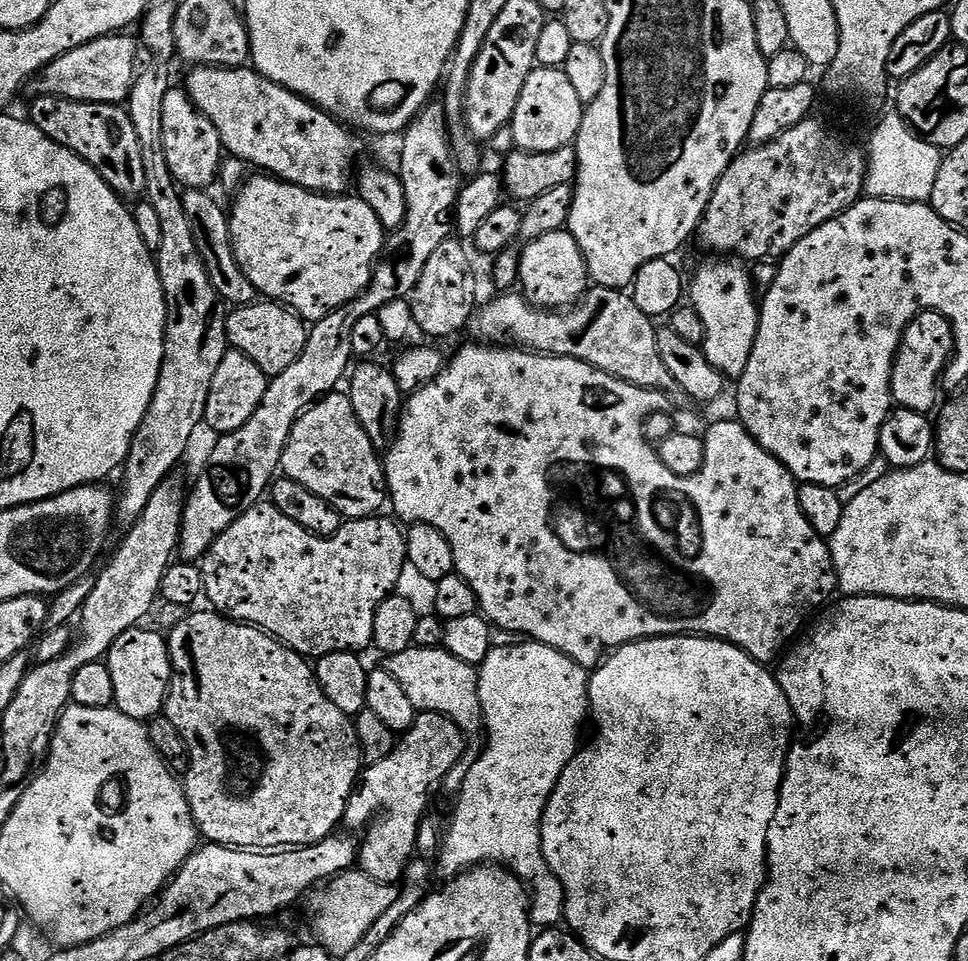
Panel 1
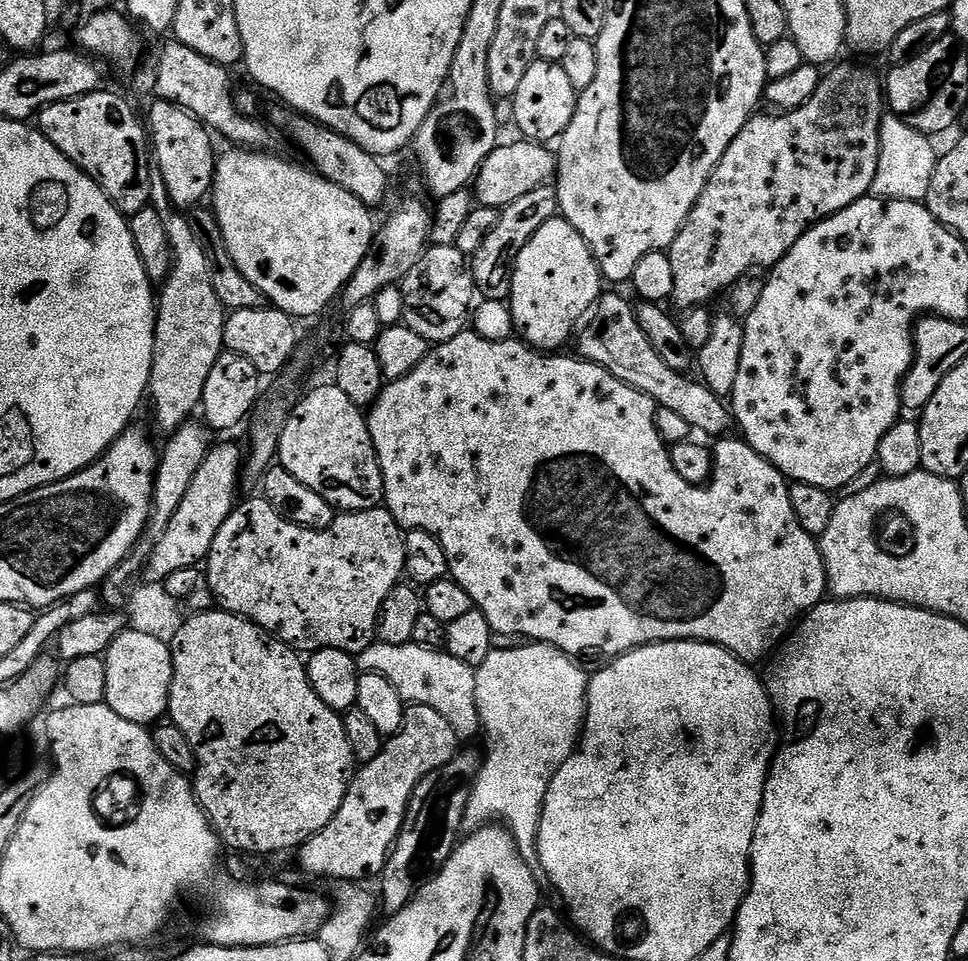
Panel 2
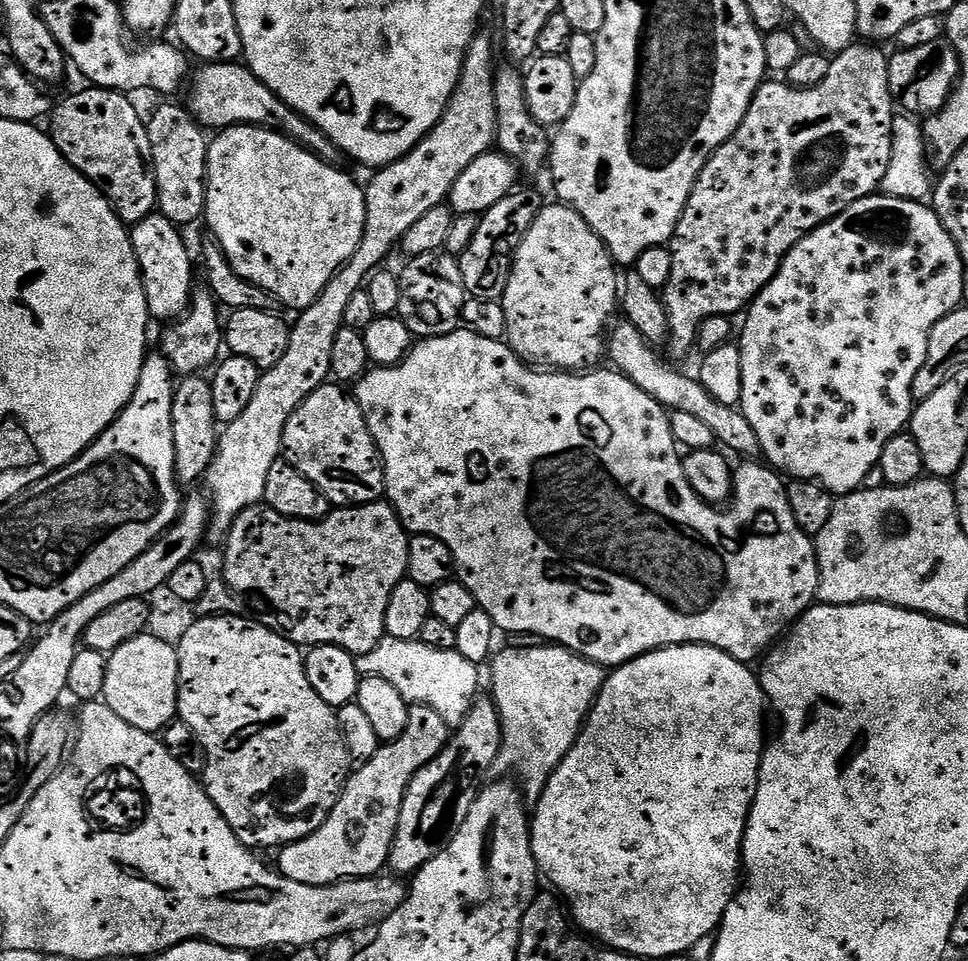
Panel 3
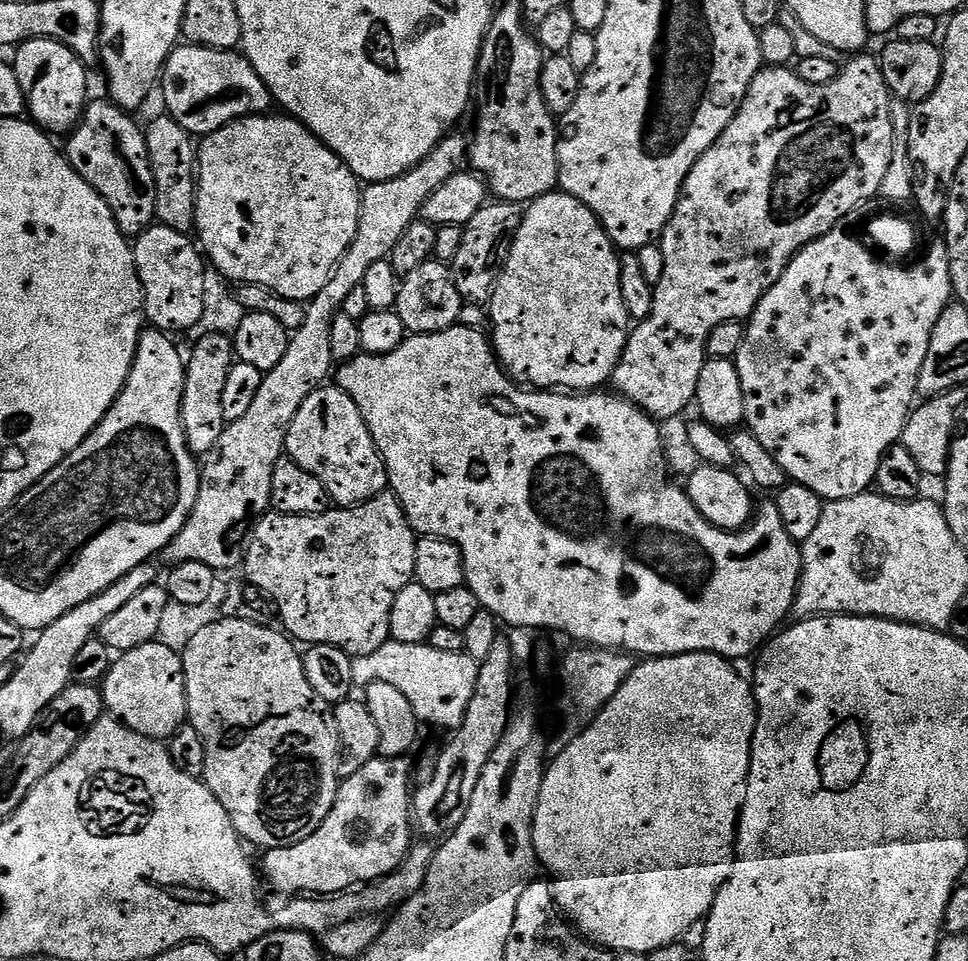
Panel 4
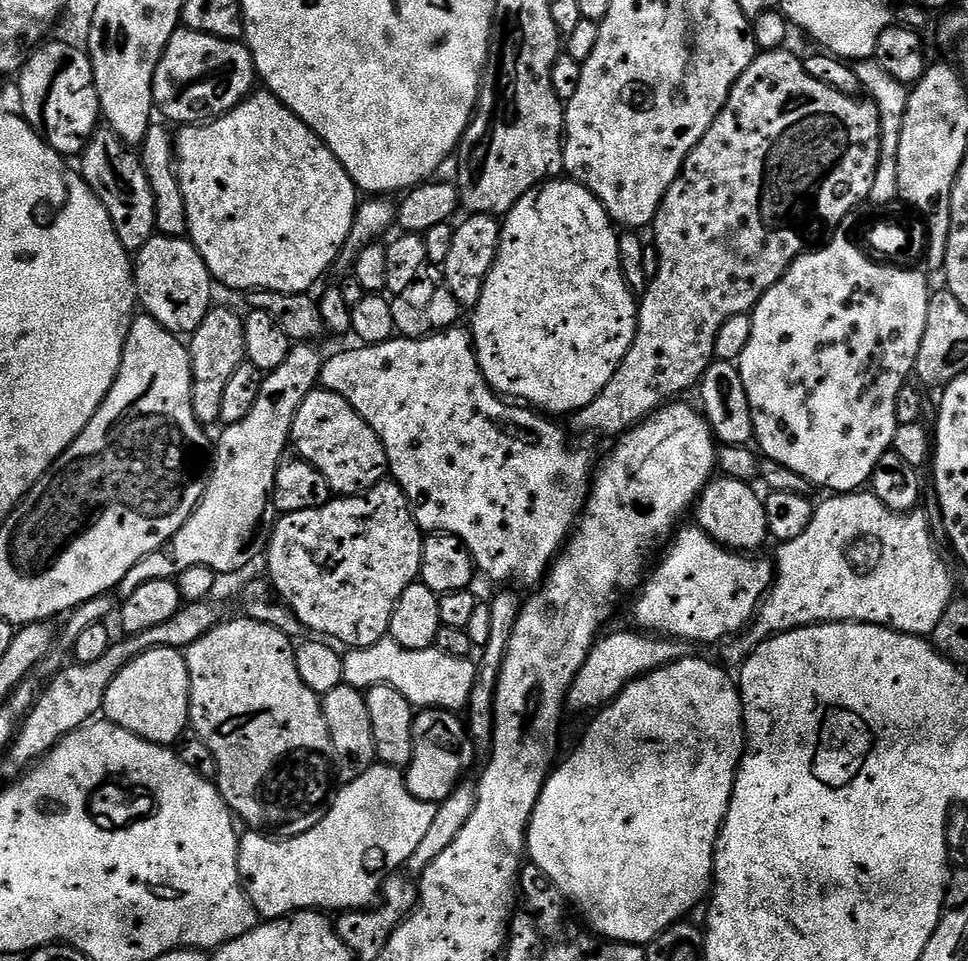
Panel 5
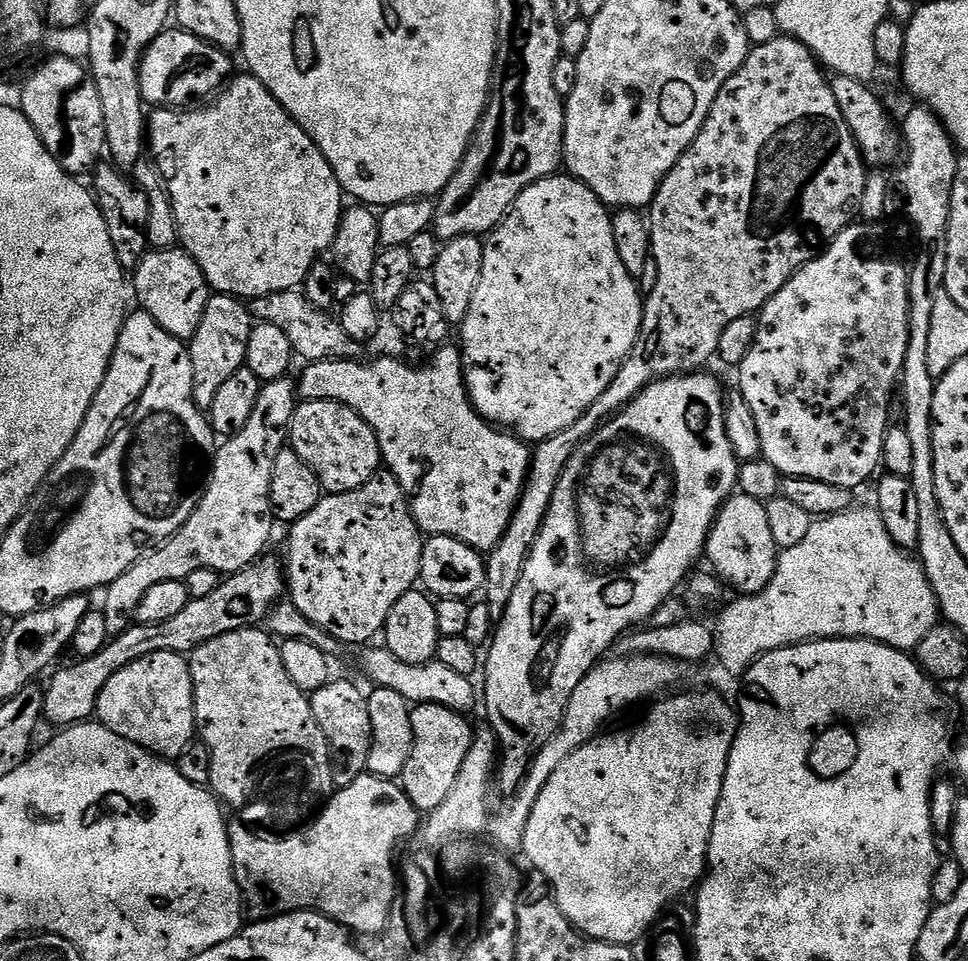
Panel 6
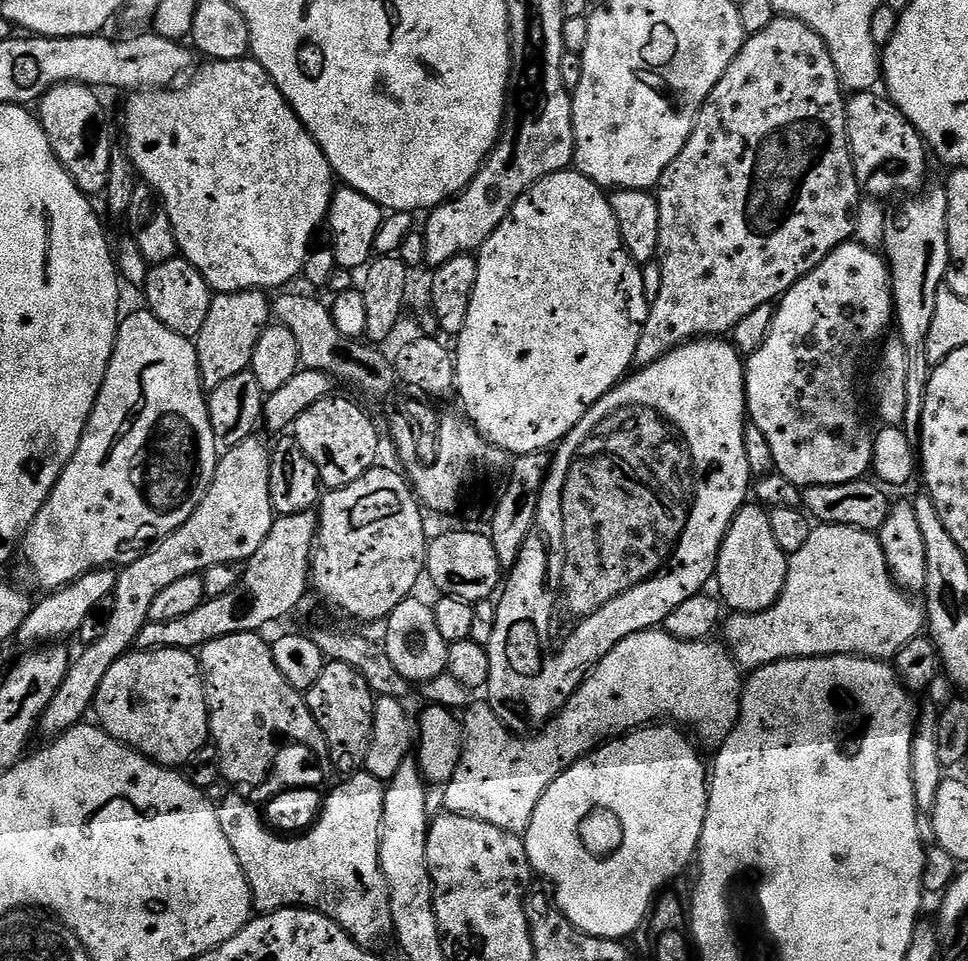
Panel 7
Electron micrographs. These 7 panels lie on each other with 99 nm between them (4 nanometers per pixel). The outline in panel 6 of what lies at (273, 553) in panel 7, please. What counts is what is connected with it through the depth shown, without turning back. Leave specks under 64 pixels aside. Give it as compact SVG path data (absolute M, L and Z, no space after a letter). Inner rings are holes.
M268 554L241 572L231 573L227 578L221 579L218 590L206 594L206 598L189 599L187 606L178 614L174 614L174 618L166 618L166 622L153 624L133 623L131 628L111 637L106 647L98 650L98 654L77 659L77 664L72 664L69 668L57 667L51 673L52 681L44 688L43 719L47 723L49 720L52 724L60 724L56 726L71 726L91 721L98 694L102 694L102 686L106 686L106 682L110 682L110 678L114 678L118 670L130 666L130 662L138 662L138 658L146 658L155 652L190 654L198 646L210 642L210 638L263 625L270 610L280 603L285 592L285 569L281 561L279 564Z

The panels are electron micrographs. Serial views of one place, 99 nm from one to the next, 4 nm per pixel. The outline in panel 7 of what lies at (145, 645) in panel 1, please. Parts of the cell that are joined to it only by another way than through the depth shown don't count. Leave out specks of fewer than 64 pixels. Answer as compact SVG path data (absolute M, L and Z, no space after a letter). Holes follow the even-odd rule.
M182 648L132 650L120 656L118 662L106 670L106 678L102 678L98 686L95 712L99 727L118 742L142 753L156 764L163 764L165 768L173 770L183 766L193 754L198 754L201 746L210 740L208 703L204 697L204 679L200 677L200 661L191 651Z

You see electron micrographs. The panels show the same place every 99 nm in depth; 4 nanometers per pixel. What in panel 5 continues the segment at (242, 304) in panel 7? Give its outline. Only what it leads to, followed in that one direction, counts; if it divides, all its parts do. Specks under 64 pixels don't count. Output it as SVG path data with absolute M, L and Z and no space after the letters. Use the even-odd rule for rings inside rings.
M220 306L213 307L206 318L202 318L202 326L191 333L187 349L192 357L192 409L200 424L215 425L222 414L222 393L226 390L226 382L230 382L234 370L238 370L238 366L246 360L246 338L241 313Z

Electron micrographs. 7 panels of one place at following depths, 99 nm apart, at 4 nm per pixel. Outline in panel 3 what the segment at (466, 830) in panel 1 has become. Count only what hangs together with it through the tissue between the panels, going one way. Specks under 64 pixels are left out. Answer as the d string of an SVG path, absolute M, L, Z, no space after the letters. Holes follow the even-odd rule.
M505 647L503 651L497 651L490 660L490 699L498 710L504 731L496 768L504 772L517 772L524 779L523 795L535 802L540 799L556 767L574 746L584 727L584 719L604 684L606 672L601 665L577 656L569 648Z

